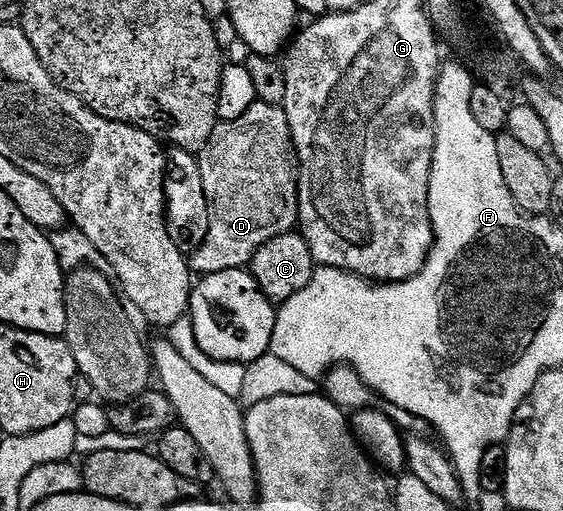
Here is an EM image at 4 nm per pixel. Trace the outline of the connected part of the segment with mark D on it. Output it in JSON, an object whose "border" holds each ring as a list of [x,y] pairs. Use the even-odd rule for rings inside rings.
{"border":[[[257,99],[246,115],[233,121],[220,121],[198,160],[204,173],[206,199],[212,209],[212,218],[206,243],[197,253],[191,254],[193,274],[207,275],[251,266],[253,255],[263,245],[297,228],[300,220],[298,161],[294,156],[290,123],[281,106]]]}

